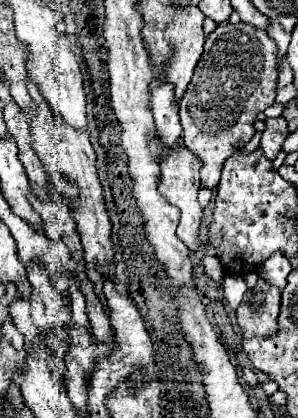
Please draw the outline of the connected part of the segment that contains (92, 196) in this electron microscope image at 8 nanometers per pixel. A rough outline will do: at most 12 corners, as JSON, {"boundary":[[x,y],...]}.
{"boundary":[[34,80],[34,152],[78,186],[74,220],[100,302],[112,224],[86,130],[64,124]]}

